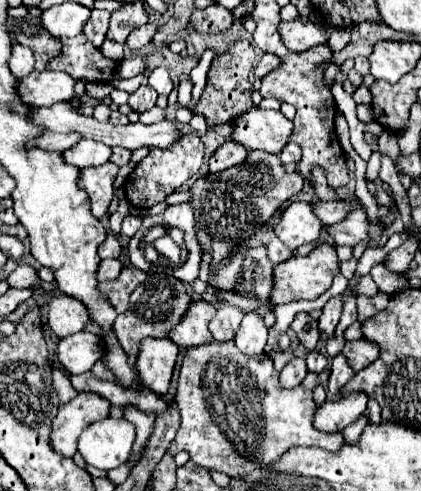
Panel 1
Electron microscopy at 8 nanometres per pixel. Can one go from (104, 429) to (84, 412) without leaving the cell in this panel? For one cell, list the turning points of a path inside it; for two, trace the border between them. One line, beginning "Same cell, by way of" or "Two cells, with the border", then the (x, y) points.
Two cells, with the border (77, 451), (79, 436), (85, 431), (85, 428), (88, 428), (91, 424), (93, 424), (93, 422), (98, 422), (99, 420), (109, 417)

